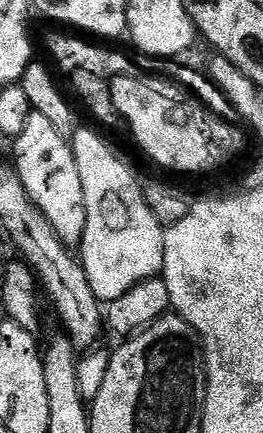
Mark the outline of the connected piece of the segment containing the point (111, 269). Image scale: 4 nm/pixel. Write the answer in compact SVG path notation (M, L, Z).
M75 130L72 140L74 148L74 156L76 157L76 169L80 169L80 185L84 185L84 205L86 207L86 224L84 225L84 237L80 244L80 262L84 273L88 273L88 285L92 285L92 293L96 293L96 297L101 299L103 304L108 305L112 301L116 301L116 297L124 297L124 293L128 293L128 289L132 289L136 285L140 285L140 281L148 281L149 279L157 279L161 276L162 266L164 265L164 241L166 240L166 232L164 224L156 221L156 217L152 213L152 209L148 209L148 201L142 192L143 184L138 183L138 179L118 160L118 155L97 135L94 131Z

